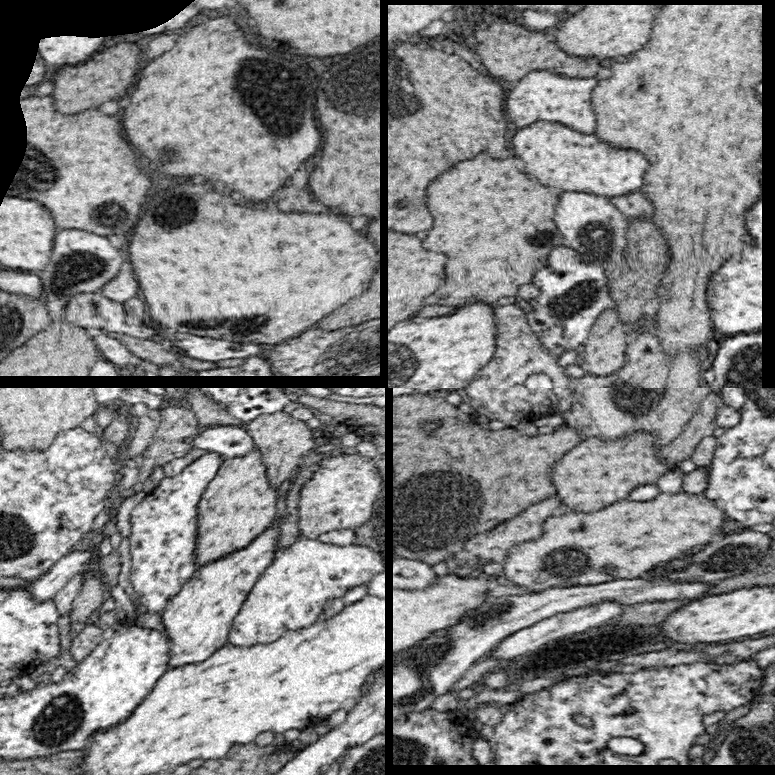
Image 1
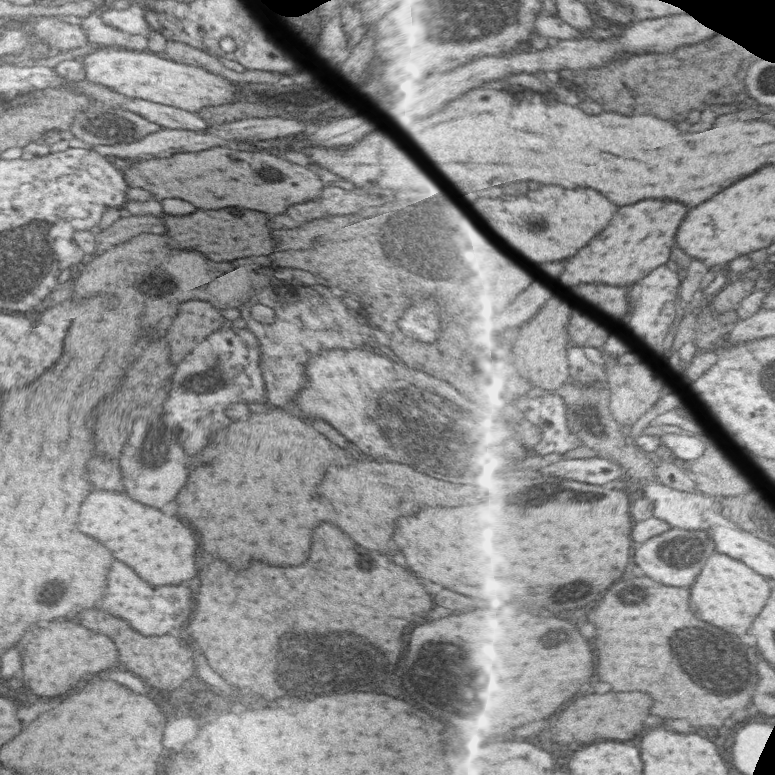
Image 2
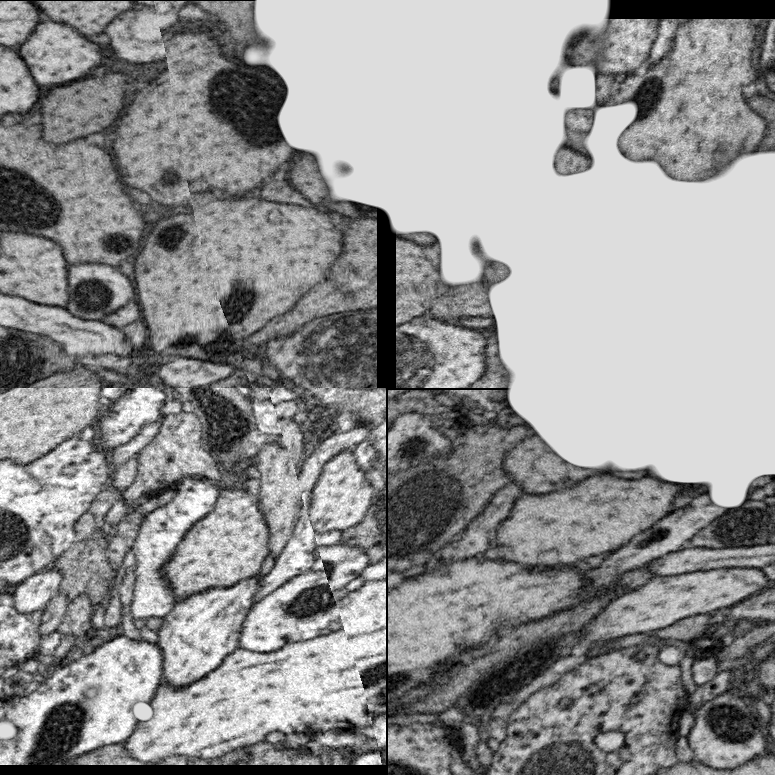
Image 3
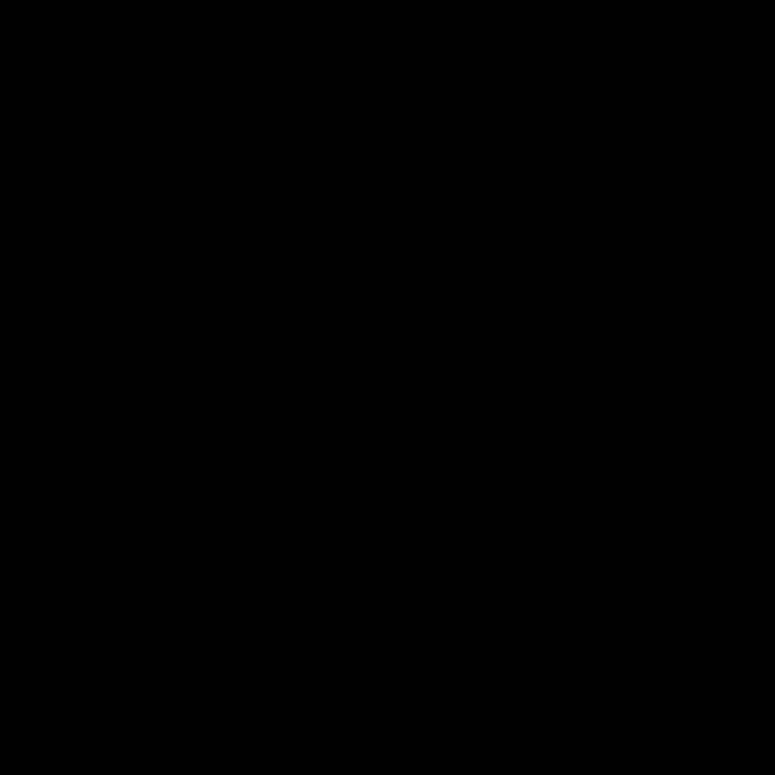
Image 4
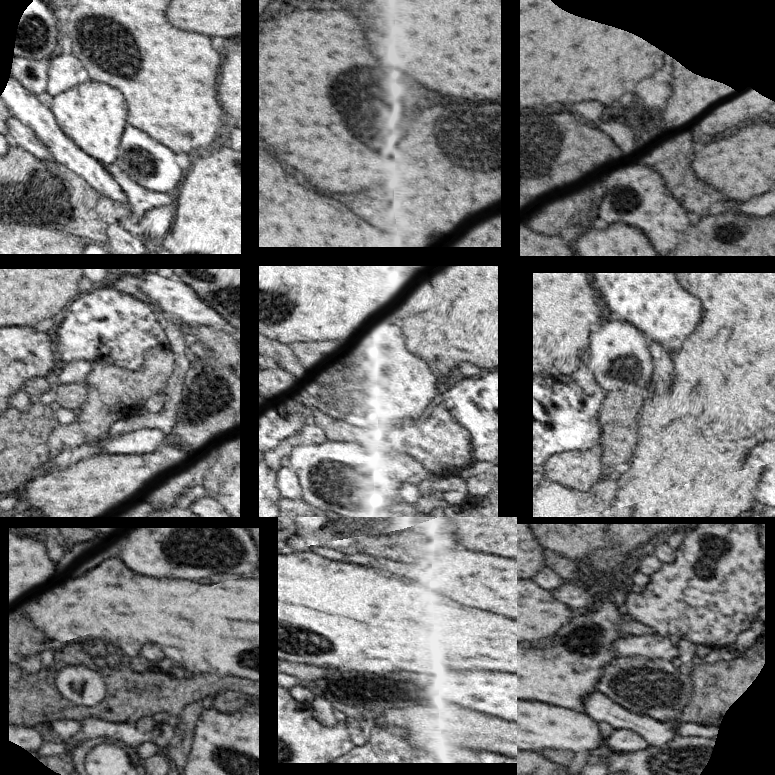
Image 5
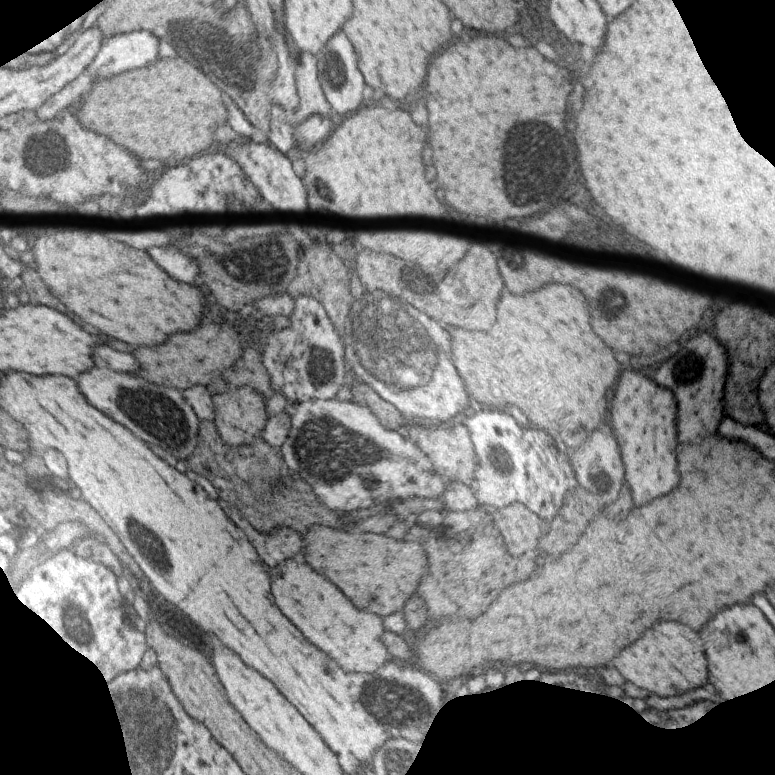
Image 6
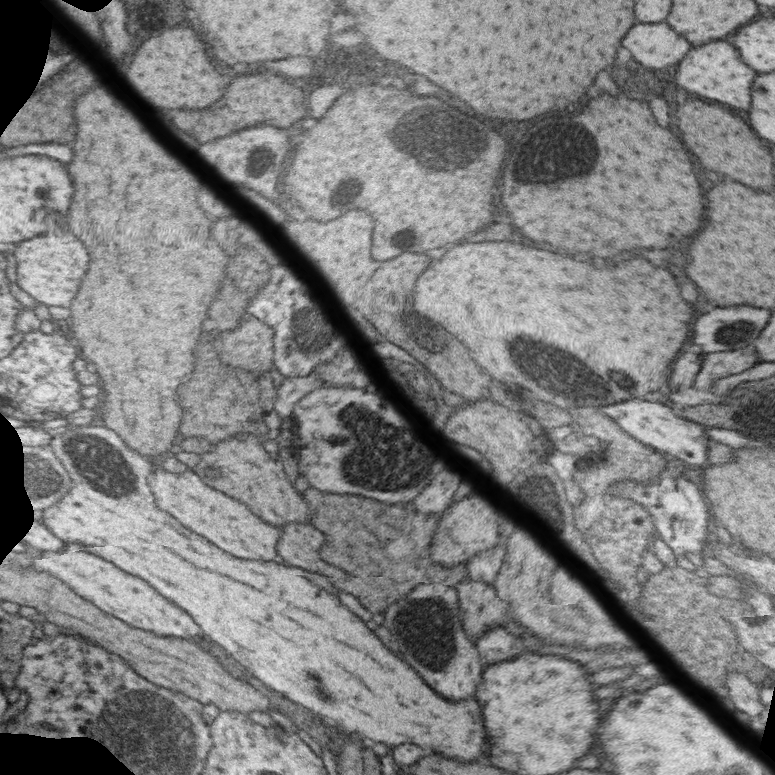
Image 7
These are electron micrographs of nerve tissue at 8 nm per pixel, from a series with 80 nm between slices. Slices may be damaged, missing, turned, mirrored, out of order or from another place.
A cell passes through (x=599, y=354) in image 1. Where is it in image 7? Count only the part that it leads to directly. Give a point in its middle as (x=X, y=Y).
(x=250, y=346)

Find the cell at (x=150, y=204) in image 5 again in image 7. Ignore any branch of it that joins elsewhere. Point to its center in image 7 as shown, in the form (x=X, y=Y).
(x=715, y=366)

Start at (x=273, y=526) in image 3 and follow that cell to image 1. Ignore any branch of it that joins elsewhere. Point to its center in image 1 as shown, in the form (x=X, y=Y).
(x=283, y=442)

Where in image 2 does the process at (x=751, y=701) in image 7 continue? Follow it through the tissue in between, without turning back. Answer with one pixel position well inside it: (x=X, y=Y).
(x=767, y=322)

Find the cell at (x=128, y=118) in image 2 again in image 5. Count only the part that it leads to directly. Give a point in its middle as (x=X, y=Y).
(x=656, y=689)

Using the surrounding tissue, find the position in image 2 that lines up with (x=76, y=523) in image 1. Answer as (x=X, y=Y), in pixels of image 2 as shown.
(x=713, y=379)

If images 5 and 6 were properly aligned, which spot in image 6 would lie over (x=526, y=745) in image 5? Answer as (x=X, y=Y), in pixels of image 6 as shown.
(x=284, y=755)

